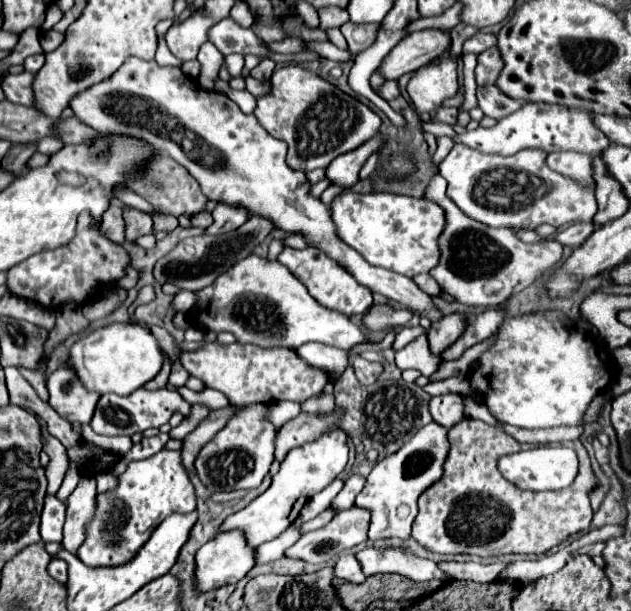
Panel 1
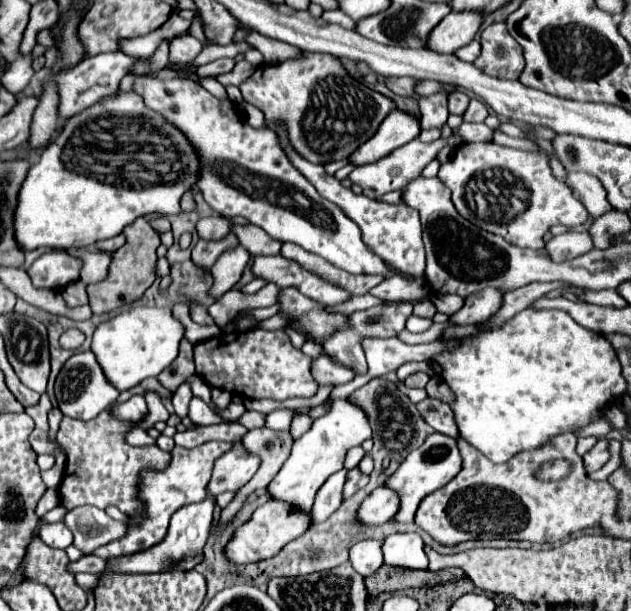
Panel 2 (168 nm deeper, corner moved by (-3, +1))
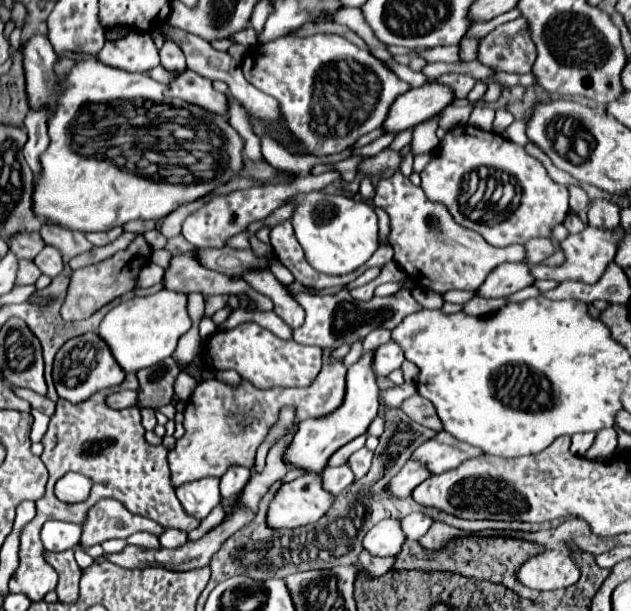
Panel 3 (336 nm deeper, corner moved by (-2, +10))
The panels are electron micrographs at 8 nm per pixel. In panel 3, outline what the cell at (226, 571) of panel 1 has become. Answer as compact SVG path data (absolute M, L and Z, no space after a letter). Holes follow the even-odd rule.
M304 474L278 488L270 502L266 524L270 528L298 528L318 522L332 506L332 496L322 488L320 476Z

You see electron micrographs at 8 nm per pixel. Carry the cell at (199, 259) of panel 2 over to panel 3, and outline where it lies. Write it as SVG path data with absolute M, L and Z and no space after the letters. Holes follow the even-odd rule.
M192 248L190 252L184 252L184 254L172 258L172 264L164 274L164 284L168 290L176 290L176 292L184 292L184 294L202 292L204 296L246 292L256 302L258 310L274 308L274 304L268 296L262 296L256 290L252 290L242 278L230 280L226 274L218 274L214 270L202 268L202 262L198 262L198 258L194 258L194 254L198 254L198 250Z

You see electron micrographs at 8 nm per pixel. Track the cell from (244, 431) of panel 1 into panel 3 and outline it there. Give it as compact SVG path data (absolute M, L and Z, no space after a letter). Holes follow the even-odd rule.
M230 466L230 470L226 470L224 476L220 476L220 494L222 498L232 498L234 494L238 494L242 490L242 486L246 486L250 478L250 470L244 466Z

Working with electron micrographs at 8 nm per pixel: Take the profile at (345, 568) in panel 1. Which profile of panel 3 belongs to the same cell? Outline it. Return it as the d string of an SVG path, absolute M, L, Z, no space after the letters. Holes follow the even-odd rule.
M382 520L368 530L362 540L362 548L374 556L394 556L404 544L404 534L400 530L400 520Z

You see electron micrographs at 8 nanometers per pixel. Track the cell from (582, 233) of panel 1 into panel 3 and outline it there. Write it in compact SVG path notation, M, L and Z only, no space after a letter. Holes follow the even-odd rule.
M534 238L526 244L526 252L528 252L526 262L528 264L540 264L550 254L556 254L558 250L562 250L562 248L560 248L560 242L556 238Z

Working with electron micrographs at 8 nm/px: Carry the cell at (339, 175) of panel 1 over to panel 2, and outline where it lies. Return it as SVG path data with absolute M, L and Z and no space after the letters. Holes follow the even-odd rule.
M395 109L379 125L377 133L367 143L355 149L349 161L355 165L373 163L375 159L381 159L383 155L389 155L393 149L413 141L419 133L421 133L421 119L407 111Z

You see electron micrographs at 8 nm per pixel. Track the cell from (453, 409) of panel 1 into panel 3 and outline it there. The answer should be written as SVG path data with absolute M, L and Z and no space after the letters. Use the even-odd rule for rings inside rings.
M414 394L410 398L406 398L402 402L402 410L418 424L428 426L436 432L442 430L442 422L438 422L438 414L434 410L434 406L430 406L430 402L426 402L426 398L422 398L420 394Z

